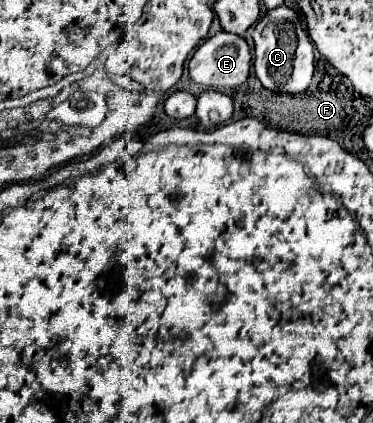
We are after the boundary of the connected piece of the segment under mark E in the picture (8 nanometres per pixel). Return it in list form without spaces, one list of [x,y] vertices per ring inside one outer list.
[[[216,33],[212,39],[206,39],[196,53],[192,55],[190,63],[188,63],[188,71],[194,83],[206,85],[210,89],[222,89],[222,87],[238,87],[242,85],[248,75],[250,75],[250,61],[252,61],[252,53],[248,43],[238,37],[238,35],[230,35],[230,33]]]

